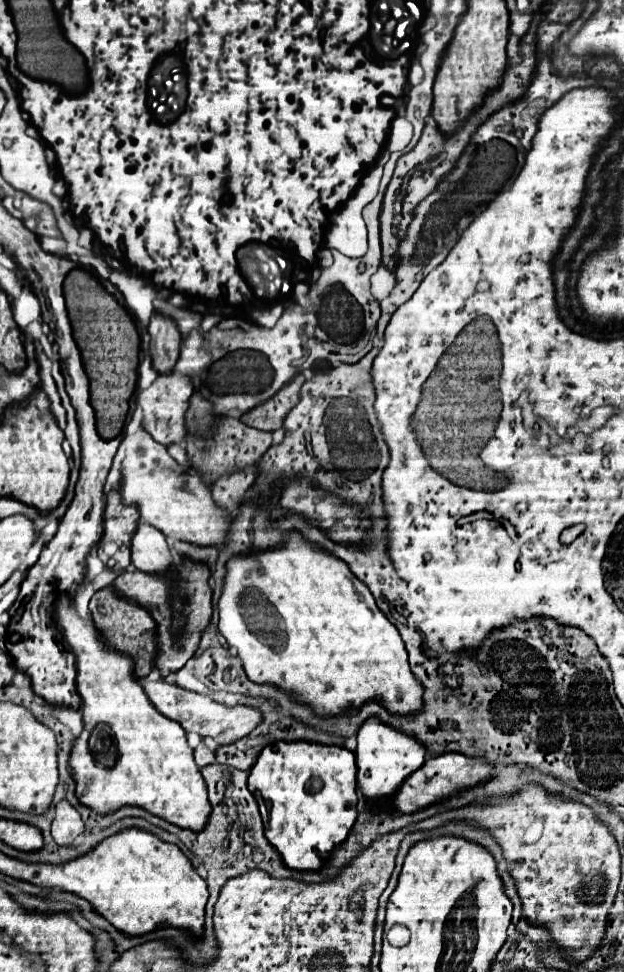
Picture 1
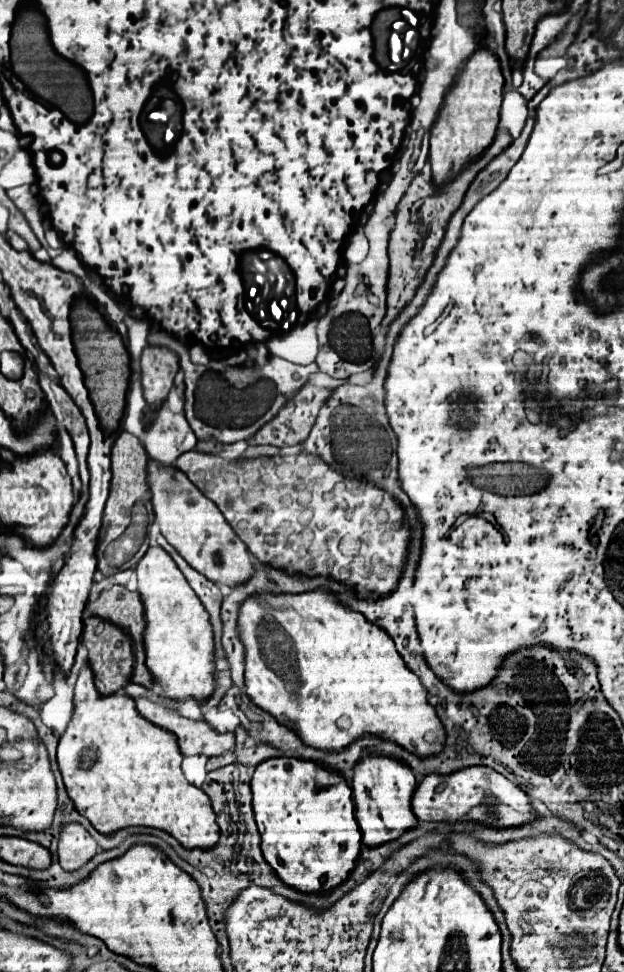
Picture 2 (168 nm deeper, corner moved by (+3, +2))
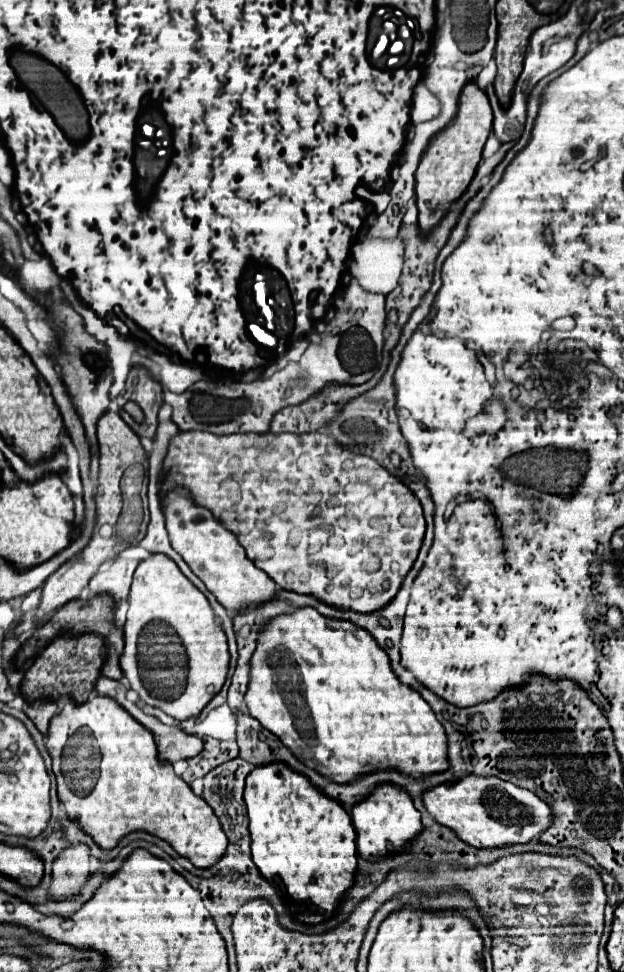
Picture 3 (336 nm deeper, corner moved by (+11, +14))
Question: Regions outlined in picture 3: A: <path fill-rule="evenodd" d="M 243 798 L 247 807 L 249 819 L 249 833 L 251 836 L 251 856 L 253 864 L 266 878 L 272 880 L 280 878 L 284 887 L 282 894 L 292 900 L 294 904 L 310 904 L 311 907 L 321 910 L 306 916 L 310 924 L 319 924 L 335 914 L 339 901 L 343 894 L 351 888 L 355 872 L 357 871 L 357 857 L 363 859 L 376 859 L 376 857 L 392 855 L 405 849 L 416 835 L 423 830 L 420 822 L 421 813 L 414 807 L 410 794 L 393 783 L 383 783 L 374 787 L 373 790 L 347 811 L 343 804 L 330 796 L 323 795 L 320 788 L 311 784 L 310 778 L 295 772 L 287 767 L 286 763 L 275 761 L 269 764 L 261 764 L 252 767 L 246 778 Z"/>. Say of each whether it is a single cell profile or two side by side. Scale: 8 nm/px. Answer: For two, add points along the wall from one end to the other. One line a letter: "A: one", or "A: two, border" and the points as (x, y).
A: two, border (350, 812), (355, 834), (358, 855)

